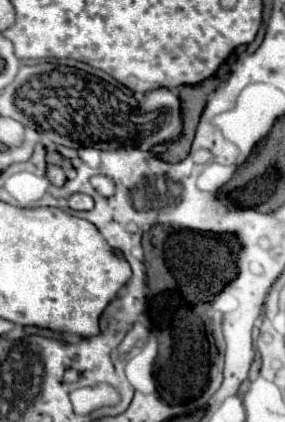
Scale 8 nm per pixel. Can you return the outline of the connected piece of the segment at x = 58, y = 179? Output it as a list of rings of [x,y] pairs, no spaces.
[[[47,166],[47,172],[45,172],[45,176],[49,178],[49,182],[53,184],[53,186],[63,186],[65,184],[65,172],[59,168],[59,166]]]

